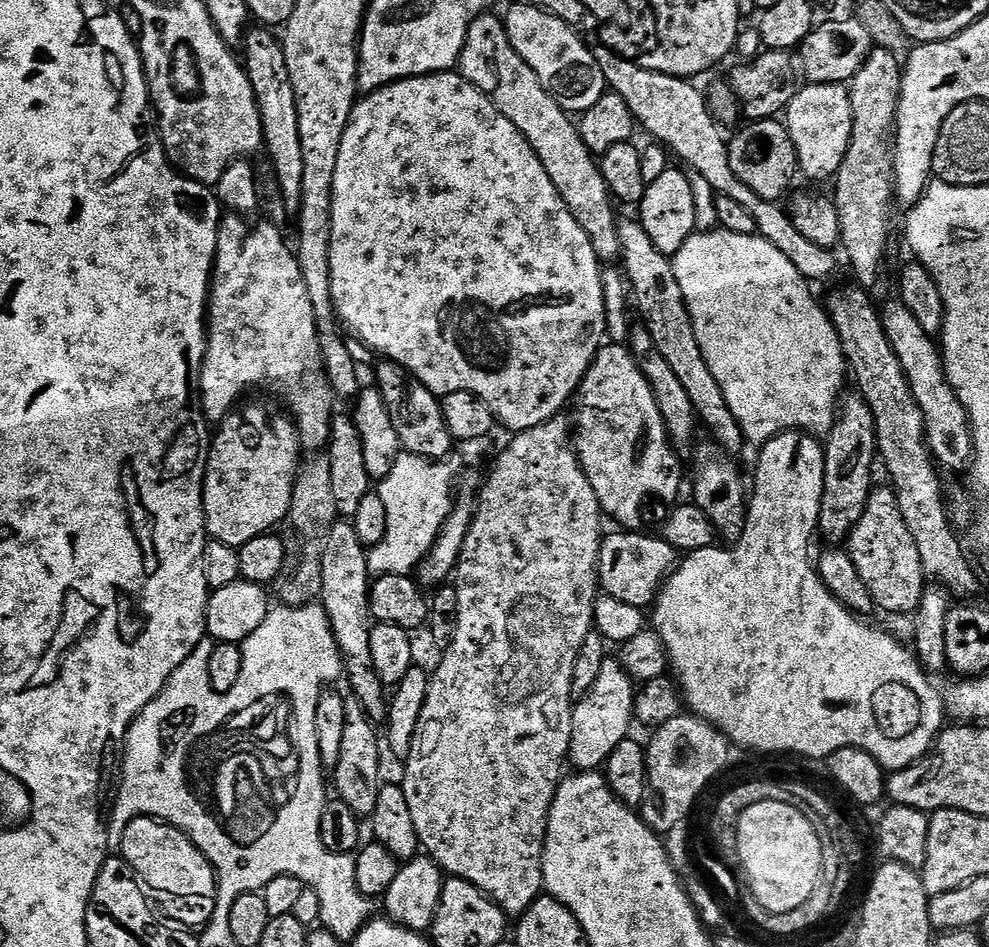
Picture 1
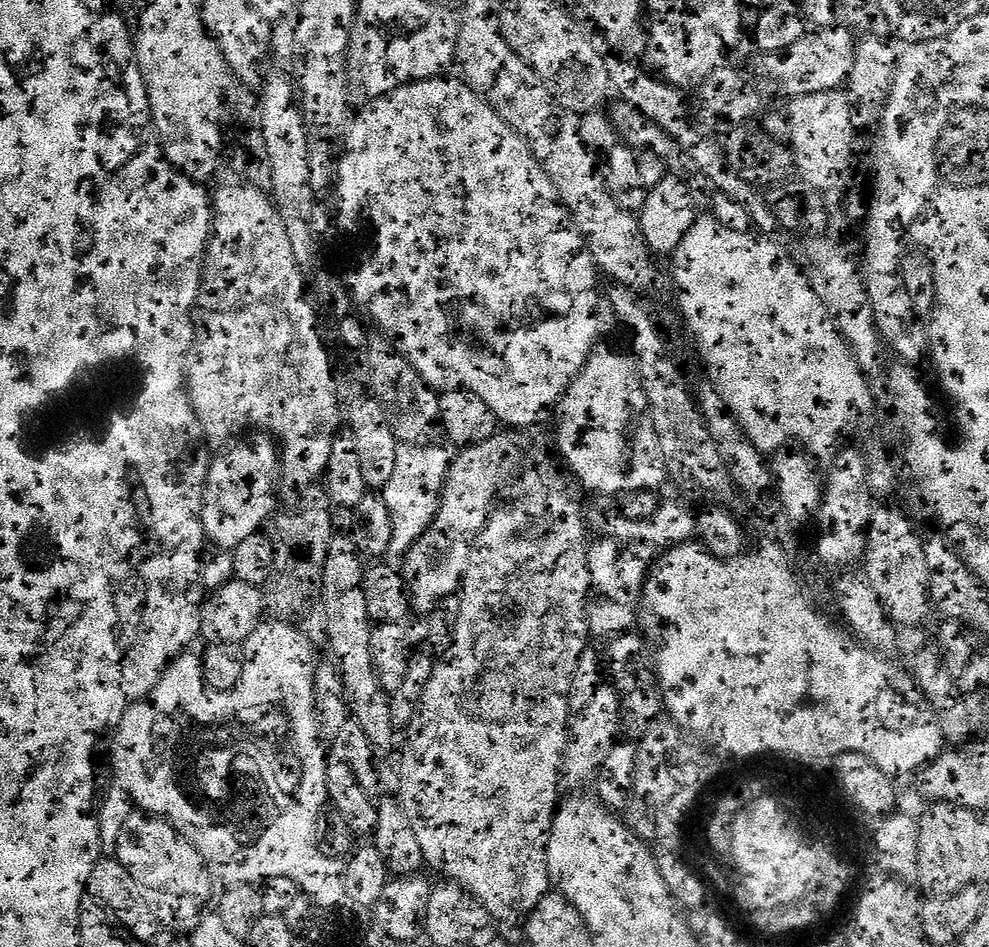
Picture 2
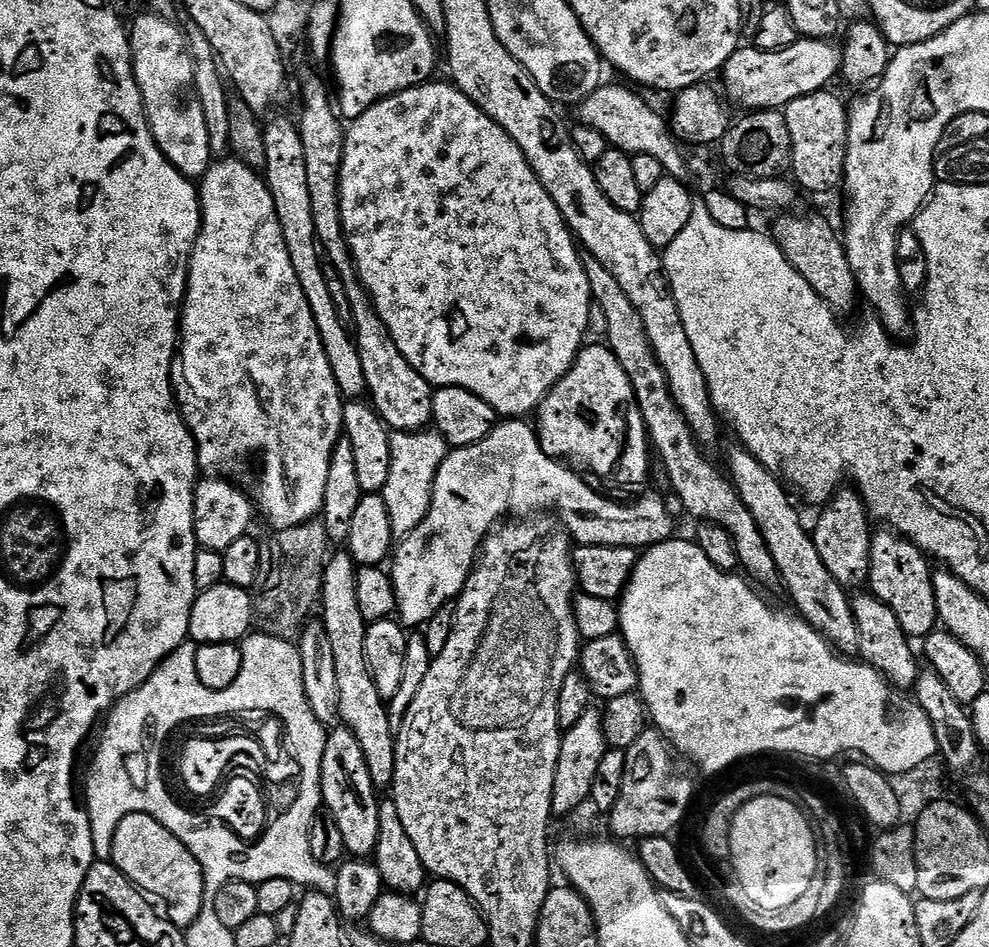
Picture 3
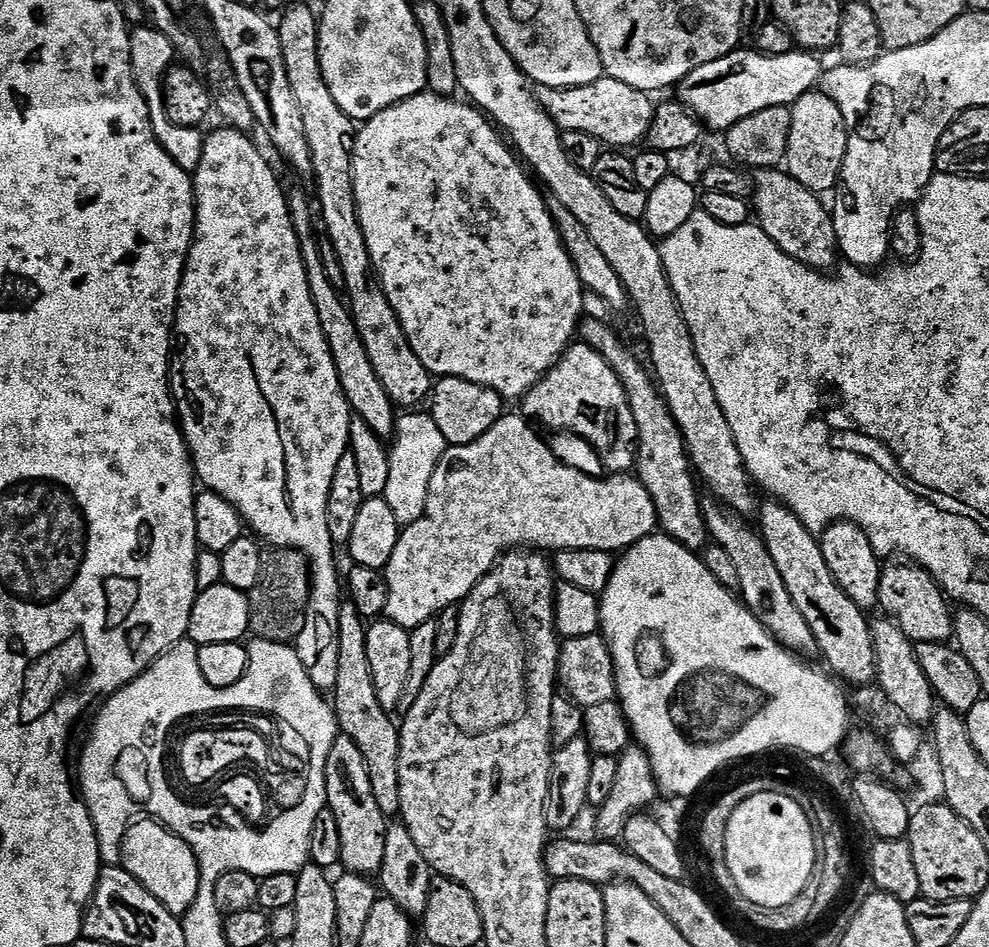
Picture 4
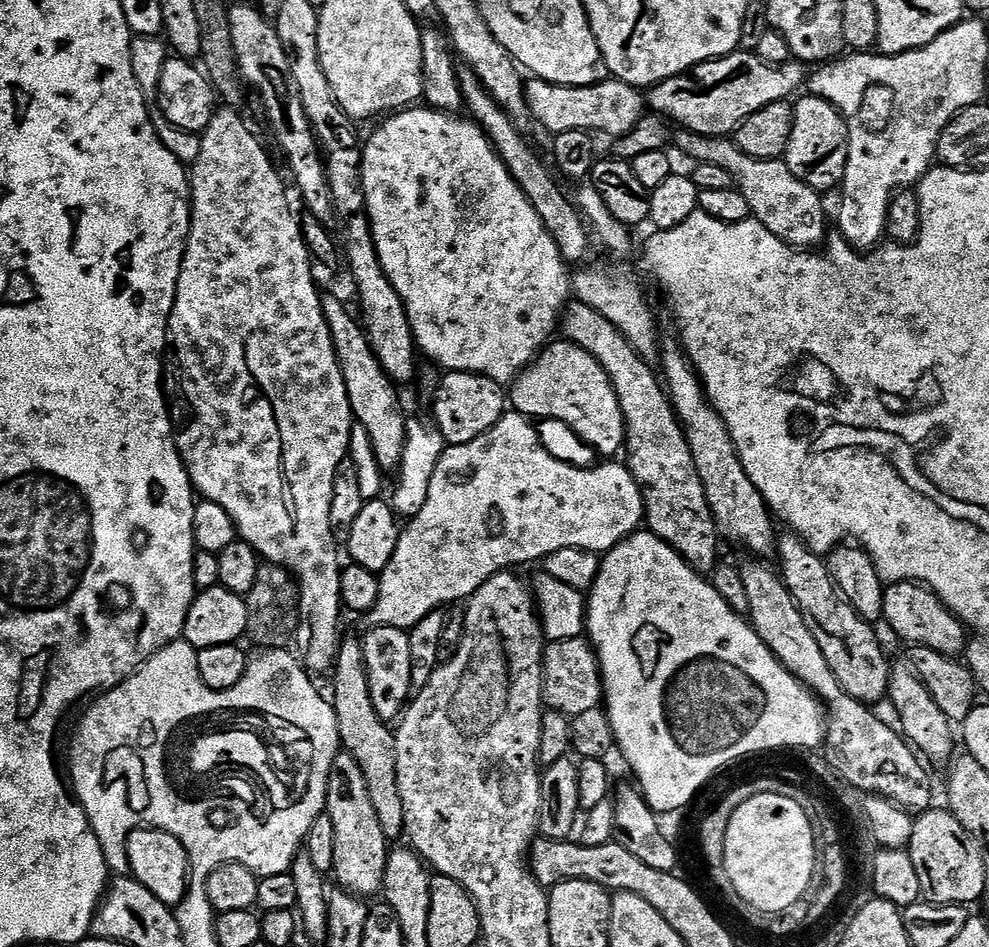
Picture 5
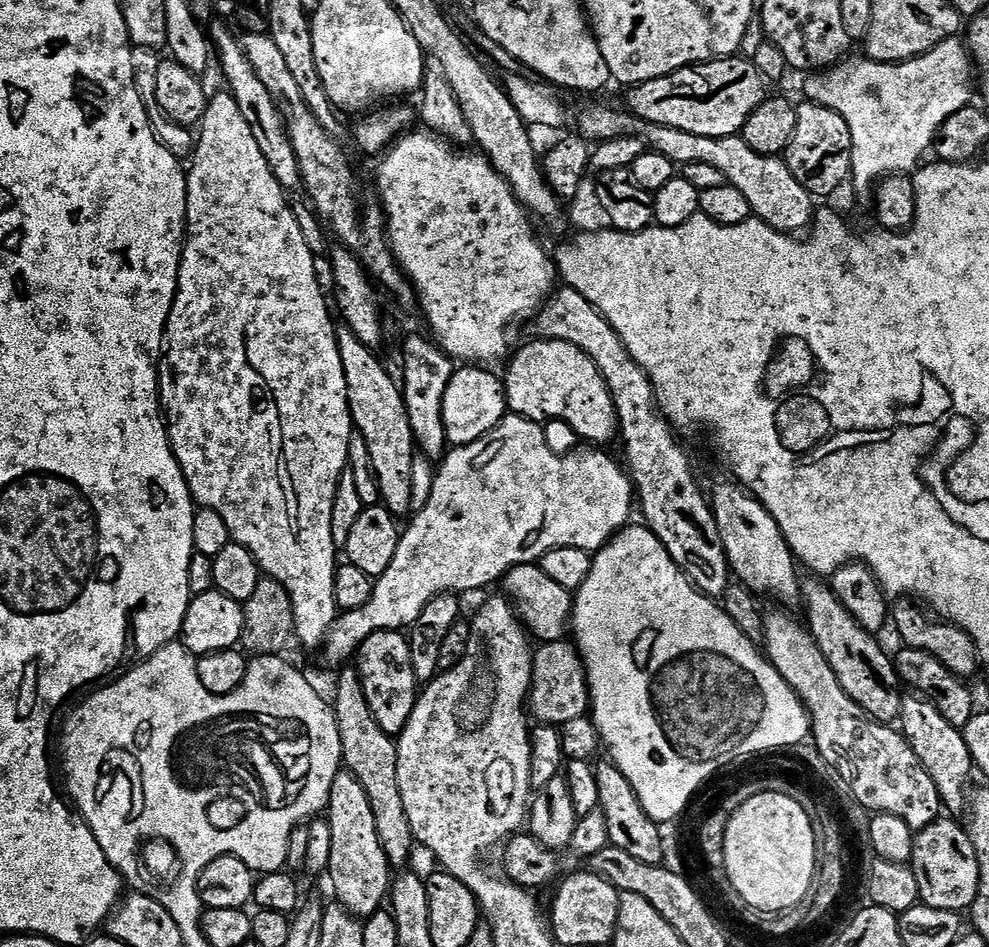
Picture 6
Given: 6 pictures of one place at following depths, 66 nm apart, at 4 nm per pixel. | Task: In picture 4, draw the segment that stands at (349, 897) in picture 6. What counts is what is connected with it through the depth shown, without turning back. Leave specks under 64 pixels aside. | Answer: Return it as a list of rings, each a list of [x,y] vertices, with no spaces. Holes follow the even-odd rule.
[[[343,734],[337,735],[334,746],[330,746],[330,758],[326,758],[326,794],[327,811],[334,814],[338,822],[338,834],[342,834],[340,864],[343,871],[375,877],[382,866],[382,853],[386,851],[389,821],[382,810],[378,810],[362,750],[358,750],[358,746],[354,746],[354,742]]]

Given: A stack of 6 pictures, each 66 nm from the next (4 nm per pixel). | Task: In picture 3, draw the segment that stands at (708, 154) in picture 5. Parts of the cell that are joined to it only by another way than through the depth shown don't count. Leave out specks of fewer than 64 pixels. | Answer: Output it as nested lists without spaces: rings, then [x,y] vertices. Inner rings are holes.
[[[800,212],[795,214],[780,214],[775,217],[776,225],[770,229],[771,235],[777,244],[780,245],[784,252],[784,257],[794,266],[794,270],[798,270],[802,274],[802,278],[806,278],[806,282],[810,282],[812,288],[820,295],[823,300],[831,304],[837,313],[843,314],[848,312],[856,304],[856,296],[858,298],[858,289],[856,279],[850,270],[850,262],[846,258],[846,250],[844,242],[839,231],[832,229],[832,224],[824,216],[815,216],[812,212]]]

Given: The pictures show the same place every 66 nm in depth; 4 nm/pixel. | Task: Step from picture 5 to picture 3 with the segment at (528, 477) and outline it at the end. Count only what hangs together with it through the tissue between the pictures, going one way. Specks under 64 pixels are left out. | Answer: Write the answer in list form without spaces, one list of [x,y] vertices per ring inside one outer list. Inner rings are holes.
[[[508,418],[497,423],[488,436],[474,445],[453,447],[436,475],[430,510],[426,518],[422,518],[420,525],[394,548],[390,571],[396,590],[399,619],[408,626],[424,626],[430,618],[434,618],[434,614],[438,614],[438,610],[442,610],[444,604],[455,601],[464,591],[468,577],[478,563],[485,540],[505,518],[532,518],[537,514],[547,513],[544,511],[556,504],[557,510],[560,511],[560,523],[577,545],[593,544],[647,550],[673,539],[675,532],[672,531],[676,528],[676,520],[662,497],[644,496],[633,504],[619,504],[618,501],[595,492],[578,473],[571,472],[567,466],[569,467],[567,463],[544,453],[537,429],[533,425],[531,428],[528,422],[520,418]]]

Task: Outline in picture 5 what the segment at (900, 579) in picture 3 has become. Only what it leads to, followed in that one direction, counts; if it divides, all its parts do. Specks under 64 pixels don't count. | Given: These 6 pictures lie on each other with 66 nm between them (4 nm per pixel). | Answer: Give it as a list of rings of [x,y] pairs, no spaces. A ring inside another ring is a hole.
[[[903,580],[885,587],[882,620],[892,627],[898,639],[905,640],[905,645],[938,650],[938,654],[953,658],[963,653],[964,645],[970,639],[963,622],[929,588],[914,580]]]

